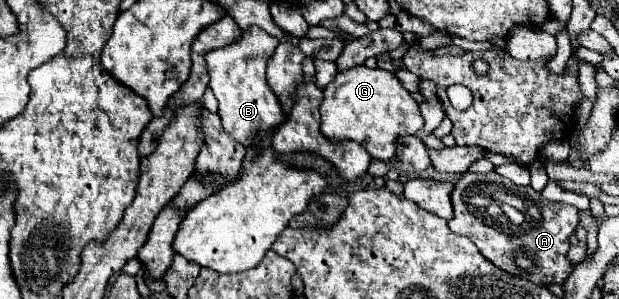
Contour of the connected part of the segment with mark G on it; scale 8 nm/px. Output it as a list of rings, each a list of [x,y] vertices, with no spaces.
[[[364,64],[354,66],[352,70],[340,70],[336,78],[324,88],[320,116],[320,130],[326,138],[334,142],[346,138],[356,140],[370,152],[372,158],[384,162],[394,156],[400,136],[416,134],[424,126],[418,102],[404,86],[400,86],[396,74],[382,68],[368,68]]]

